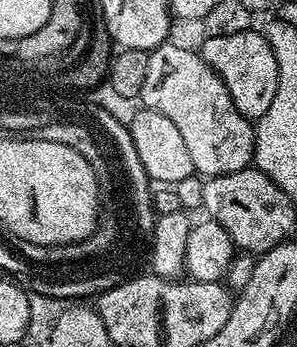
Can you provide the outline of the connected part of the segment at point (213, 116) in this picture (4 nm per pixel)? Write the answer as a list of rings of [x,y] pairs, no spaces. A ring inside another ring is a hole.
[[[161,44],[149,52],[149,68],[139,96],[142,108],[156,109],[177,126],[185,147],[189,147],[196,174],[220,177],[248,168],[255,155],[256,126],[237,111],[225,83],[207,66],[202,55],[171,44]]]

